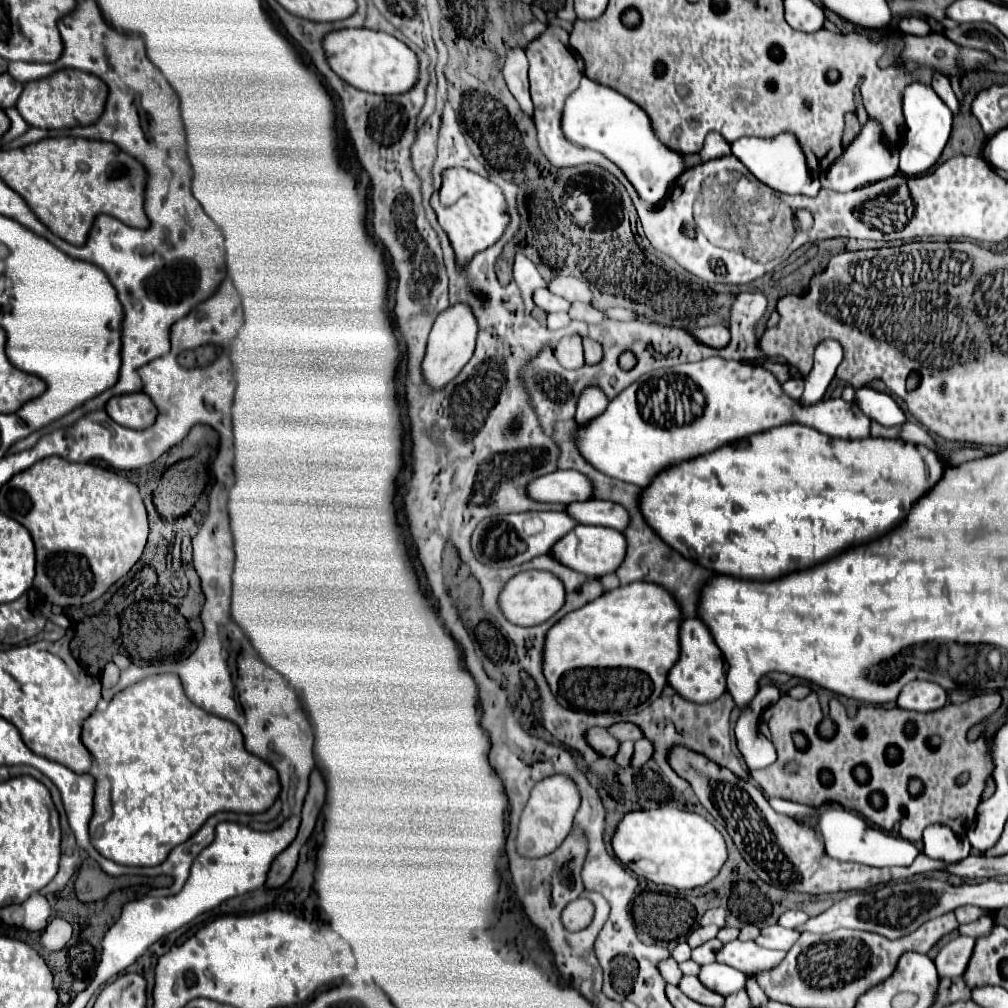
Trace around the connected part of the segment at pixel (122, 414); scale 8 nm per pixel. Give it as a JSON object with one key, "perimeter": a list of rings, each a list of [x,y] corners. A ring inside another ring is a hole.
{"perimeter":[[[142,392],[114,396],[112,400],[106,402],[104,410],[120,426],[134,428],[134,430],[144,430],[144,428],[152,426],[156,420],[156,414],[158,414],[150,396],[146,396]]]}

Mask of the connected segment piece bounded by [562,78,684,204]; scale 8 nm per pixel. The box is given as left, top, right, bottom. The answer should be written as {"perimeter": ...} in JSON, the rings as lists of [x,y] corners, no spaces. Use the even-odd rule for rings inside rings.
{"perimeter":[[[582,78],[580,84],[564,104],[562,132],[566,140],[604,154],[626,174],[644,202],[658,204],[666,196],[670,182],[682,174],[682,156],[656,140],[646,112],[632,100],[588,78]]]}

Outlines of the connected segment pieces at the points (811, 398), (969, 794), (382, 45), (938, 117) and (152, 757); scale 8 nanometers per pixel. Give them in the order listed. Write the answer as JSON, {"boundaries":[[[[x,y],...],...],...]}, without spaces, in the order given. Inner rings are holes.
{"boundaries":[[[[824,340],[816,352],[814,352],[814,368],[812,372],[804,378],[806,390],[800,398],[800,404],[804,406],[814,406],[818,404],[824,394],[828,384],[834,378],[834,370],[842,360],[842,346],[836,340]]],[[[810,692],[802,700],[782,696],[760,716],[760,732],[774,744],[778,760],[762,770],[752,770],[750,776],[758,782],[768,798],[776,796],[814,808],[828,802],[838,802],[844,808],[856,810],[882,830],[898,832],[910,842],[918,842],[922,838],[922,830],[934,822],[944,822],[958,836],[964,836],[974,820],[984,782],[992,774],[992,758],[988,754],[990,742],[982,738],[976,742],[968,742],[966,734],[968,728],[998,710],[998,702],[1002,702],[1000,694],[982,694],[970,698],[970,702],[964,702],[960,706],[948,704],[930,714],[908,712],[902,708],[888,710],[868,704],[860,706],[858,714],[850,718],[840,700],[832,698],[828,718],[834,724],[834,732],[822,734],[820,724],[824,722],[824,712],[820,708],[816,692]],[[908,722],[930,724],[926,724],[926,728],[920,728],[916,724],[914,736],[906,736],[904,726]],[[932,736],[940,736],[942,744],[932,746]],[[890,750],[896,750],[898,758],[890,758]],[[790,760],[798,762],[800,766],[796,776],[784,770],[784,764]],[[824,770],[832,772],[834,776],[834,782],[830,786],[826,786],[820,778]],[[860,770],[864,778],[858,778]],[[964,772],[968,772],[970,778],[968,782],[958,784],[958,778]],[[910,780],[920,780],[924,786],[922,792],[910,794]],[[874,796],[878,796],[880,802],[872,802]]],[[[342,28],[328,32],[322,40],[322,48],[326,50],[326,60],[334,74],[358,90],[372,94],[402,94],[418,80],[416,54],[404,42],[386,32],[368,28]]],[[[910,82],[904,90],[904,118],[906,118],[906,146],[900,152],[900,170],[902,174],[924,174],[926,170],[930,170],[948,138],[950,138],[950,130],[952,130],[952,112],[950,108],[942,102],[942,98],[932,90],[930,84],[924,82]]],[[[176,674],[148,676],[146,680],[140,680],[134,686],[118,692],[110,700],[110,704],[104,712],[94,712],[84,720],[82,744],[92,754],[94,764],[90,768],[90,774],[94,776],[94,782],[96,782],[96,788],[94,788],[94,814],[92,814],[92,820],[90,820],[90,842],[104,858],[110,858],[116,864],[158,866],[166,860],[166,856],[170,854],[170,850],[174,846],[186,842],[212,814],[216,814],[216,812],[246,812],[246,814],[264,812],[272,806],[272,802],[276,800],[276,796],[280,792],[280,782],[278,782],[276,770],[270,764],[266,764],[264,760],[260,760],[258,756],[252,756],[250,752],[246,752],[244,738],[242,738],[242,732],[238,730],[238,726],[232,724],[230,720],[222,720],[214,714],[208,714],[206,710],[192,704],[186,698],[186,694],[182,690],[182,684],[180,684],[180,678]]]]}

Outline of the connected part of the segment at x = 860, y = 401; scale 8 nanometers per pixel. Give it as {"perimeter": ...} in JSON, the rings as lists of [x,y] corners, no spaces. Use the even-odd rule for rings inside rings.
{"perimeter":[[[865,386],[856,390],[855,402],[871,421],[876,421],[882,426],[900,426],[906,422],[904,412],[888,394]]]}

